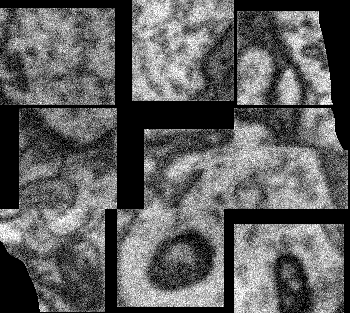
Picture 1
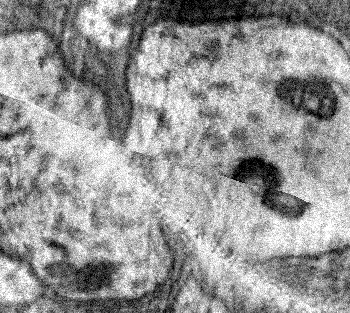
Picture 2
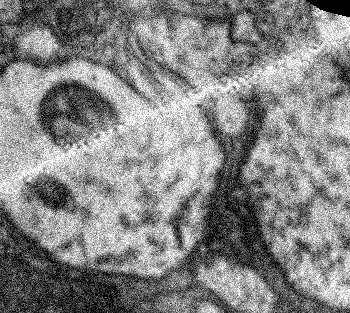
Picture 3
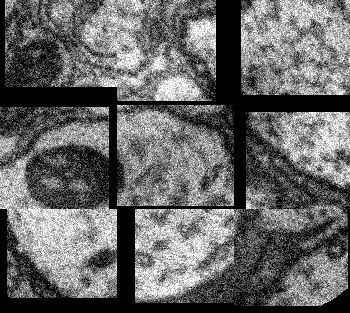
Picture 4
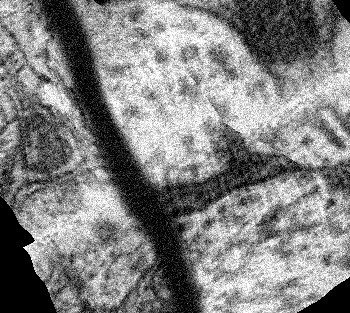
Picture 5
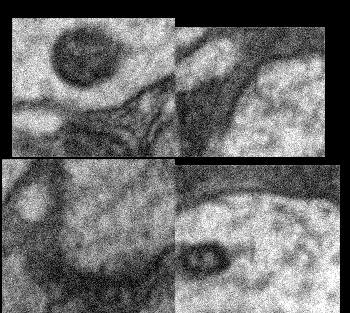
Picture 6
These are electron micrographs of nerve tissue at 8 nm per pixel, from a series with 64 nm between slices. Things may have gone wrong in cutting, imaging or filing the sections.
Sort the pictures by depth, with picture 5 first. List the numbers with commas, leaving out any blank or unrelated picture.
5, 4, 3, 6, 1, 2

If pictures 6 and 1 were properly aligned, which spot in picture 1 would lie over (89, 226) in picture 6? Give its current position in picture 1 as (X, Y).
(67, 100)

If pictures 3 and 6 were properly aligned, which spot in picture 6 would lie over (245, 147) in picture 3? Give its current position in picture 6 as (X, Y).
(59, 170)

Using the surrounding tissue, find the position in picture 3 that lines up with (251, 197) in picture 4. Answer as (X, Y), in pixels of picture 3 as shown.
(210, 223)

